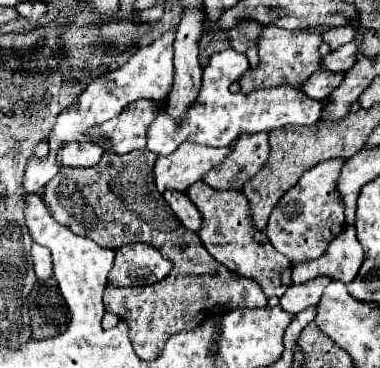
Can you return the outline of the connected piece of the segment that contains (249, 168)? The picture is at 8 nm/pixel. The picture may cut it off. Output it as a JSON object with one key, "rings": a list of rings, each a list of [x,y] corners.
{"rings":[[[257,132],[257,134],[243,134],[235,140],[235,144],[231,146],[231,154],[223,160],[223,164],[219,164],[219,168],[213,168],[211,172],[207,172],[207,176],[203,176],[203,182],[209,184],[211,188],[217,190],[241,190],[243,184],[253,178],[267,162],[269,158],[269,142],[267,142],[267,134],[265,132]]]}

